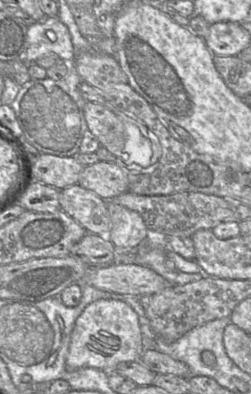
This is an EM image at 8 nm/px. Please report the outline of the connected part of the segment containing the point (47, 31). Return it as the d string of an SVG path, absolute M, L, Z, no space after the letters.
M46 17L27 28L24 61L35 63L46 54L57 54L67 63L73 62L76 57L69 30L58 17Z

